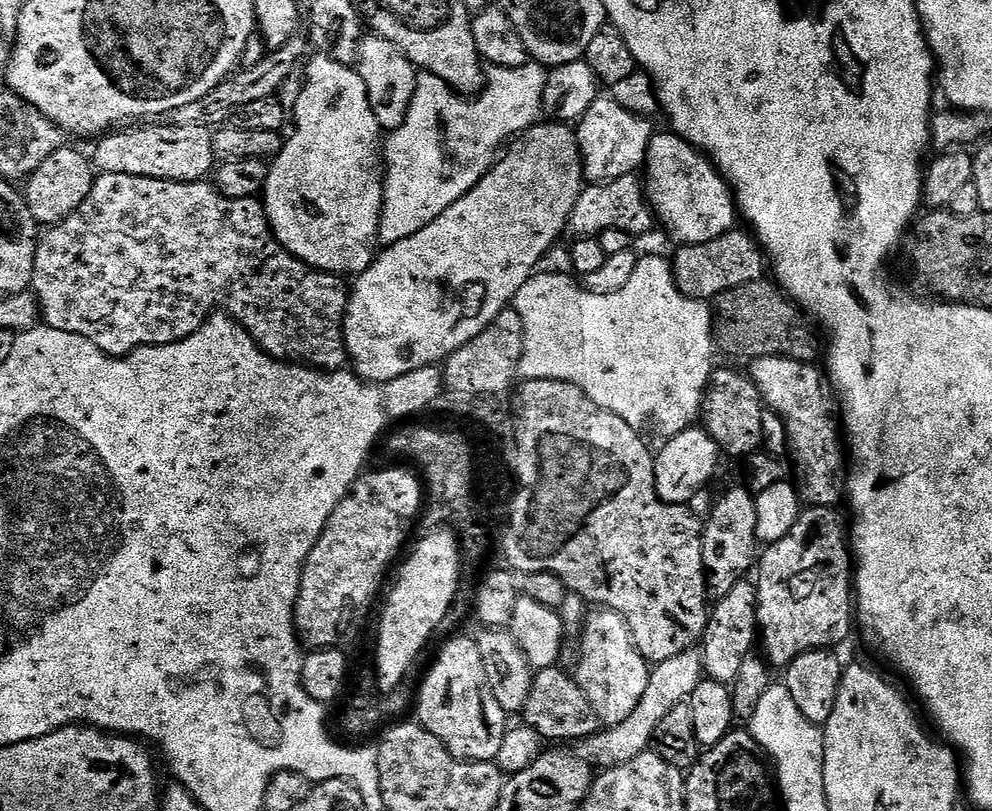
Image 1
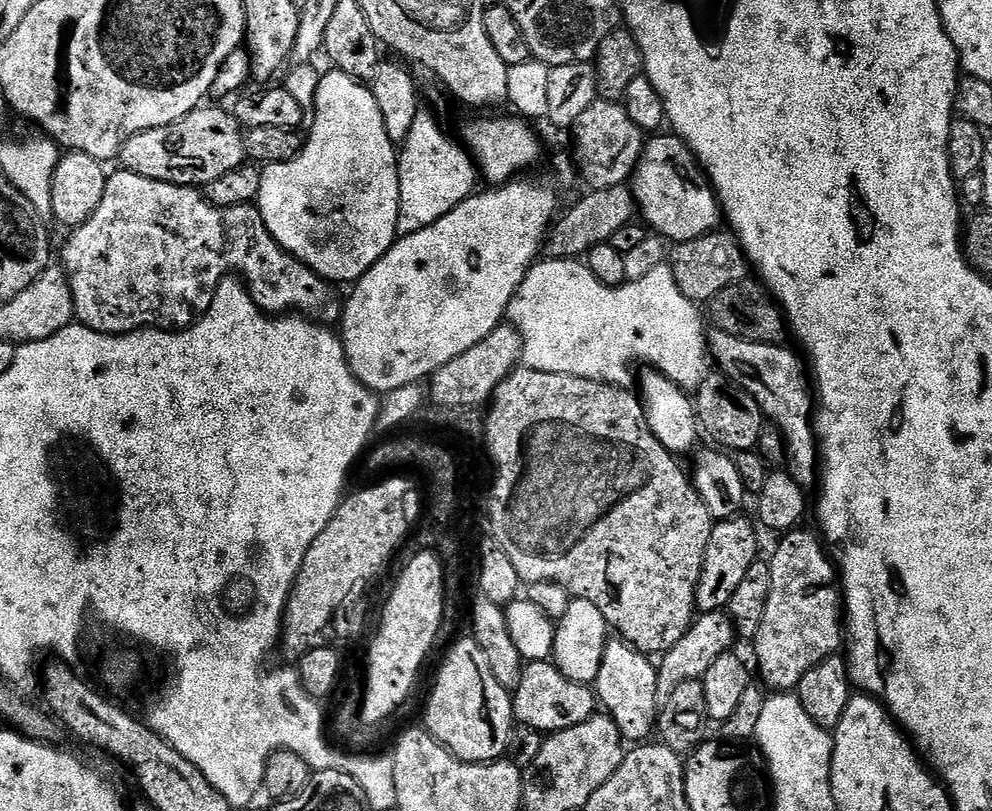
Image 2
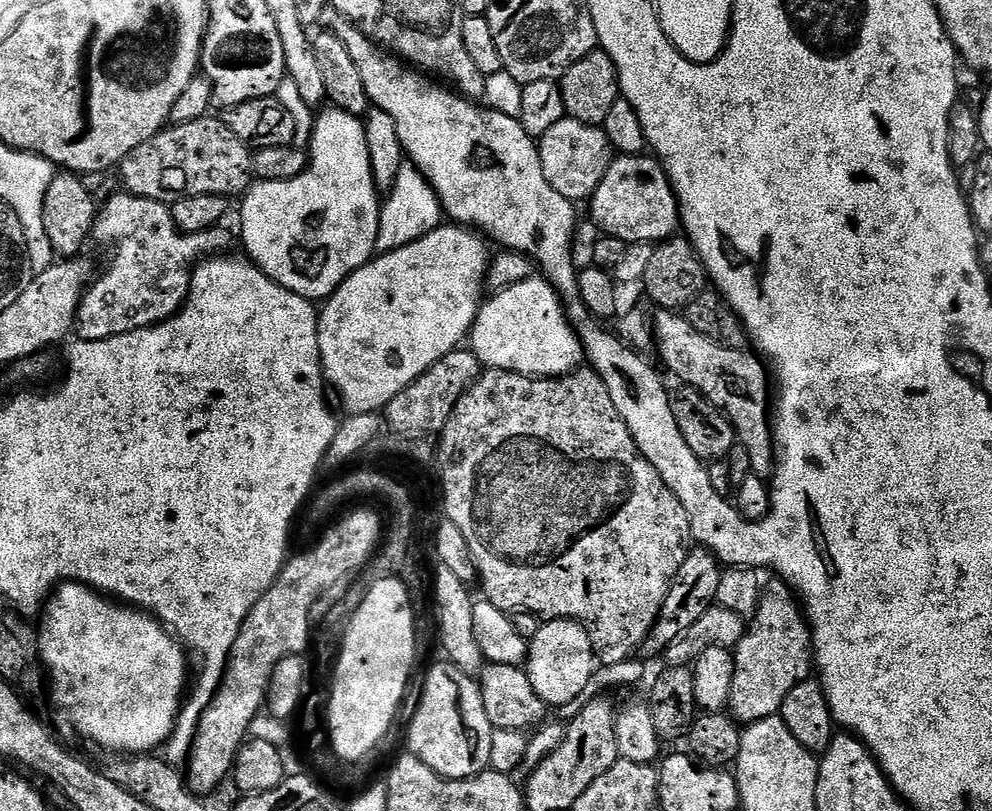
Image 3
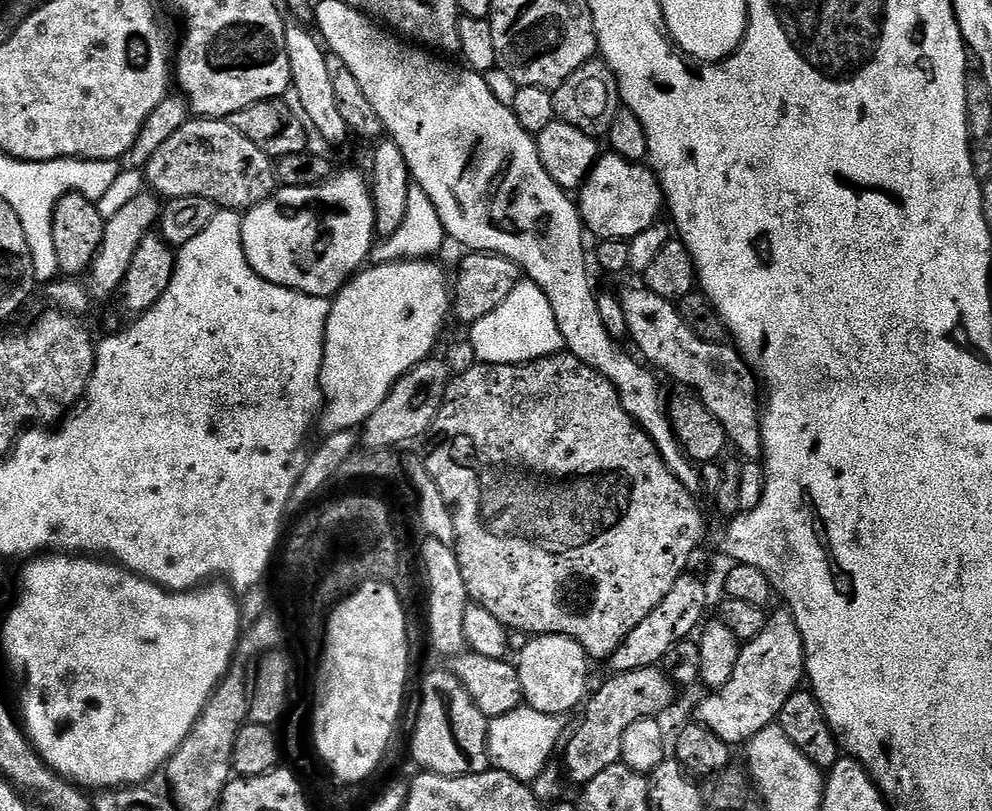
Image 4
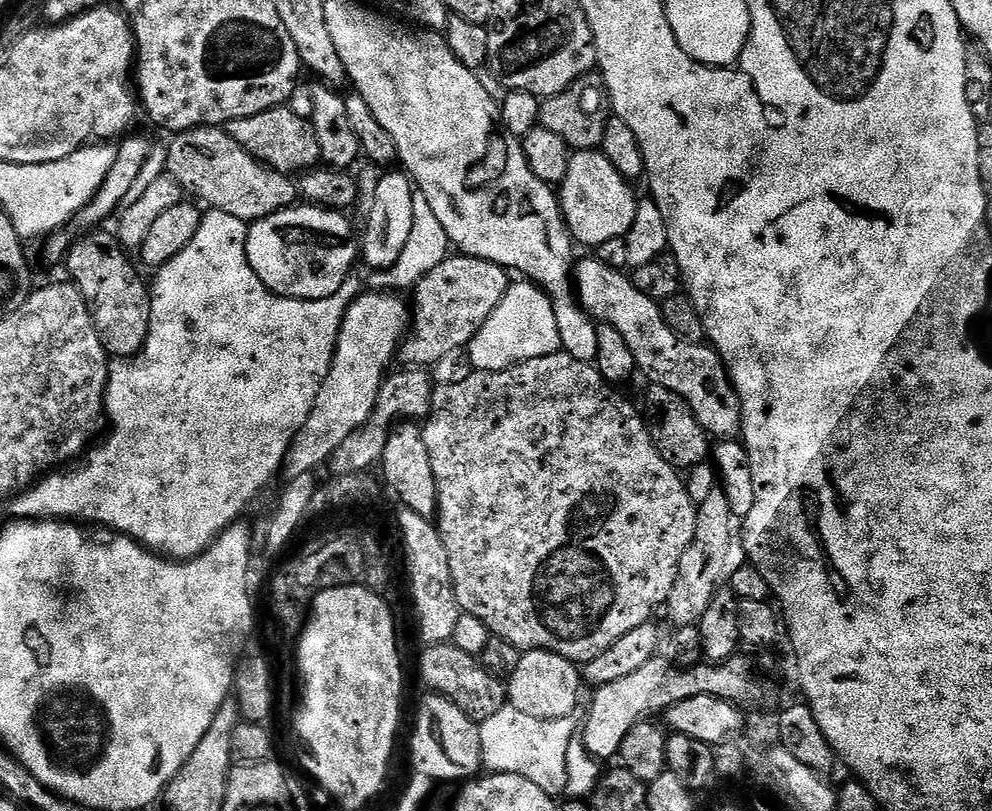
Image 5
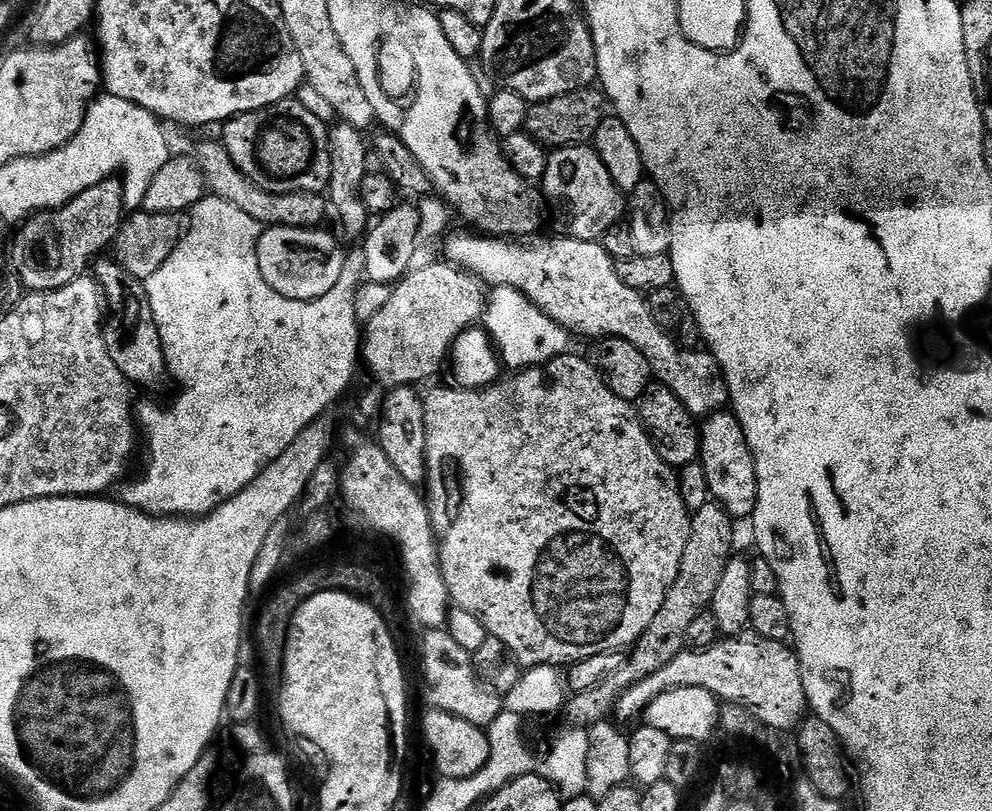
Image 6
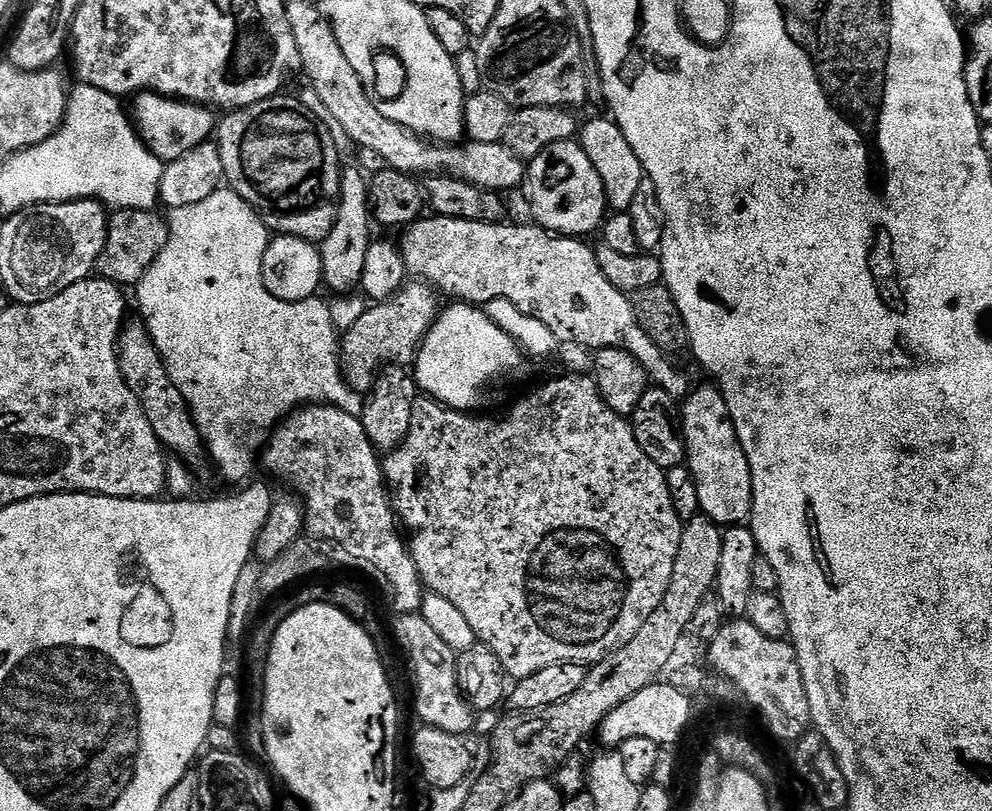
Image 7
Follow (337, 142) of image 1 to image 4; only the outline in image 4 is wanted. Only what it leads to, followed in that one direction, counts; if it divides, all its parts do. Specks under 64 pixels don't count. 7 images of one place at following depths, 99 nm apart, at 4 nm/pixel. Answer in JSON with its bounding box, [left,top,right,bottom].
[242,168,377,297]

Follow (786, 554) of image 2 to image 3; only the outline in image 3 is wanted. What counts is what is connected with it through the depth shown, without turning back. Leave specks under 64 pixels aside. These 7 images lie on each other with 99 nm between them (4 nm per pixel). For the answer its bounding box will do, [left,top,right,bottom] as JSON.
[730,578,814,725]

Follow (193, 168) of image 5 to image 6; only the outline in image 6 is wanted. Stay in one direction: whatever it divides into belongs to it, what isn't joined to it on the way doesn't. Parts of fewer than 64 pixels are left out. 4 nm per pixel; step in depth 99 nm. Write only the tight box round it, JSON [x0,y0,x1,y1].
[194,140,326,229]

